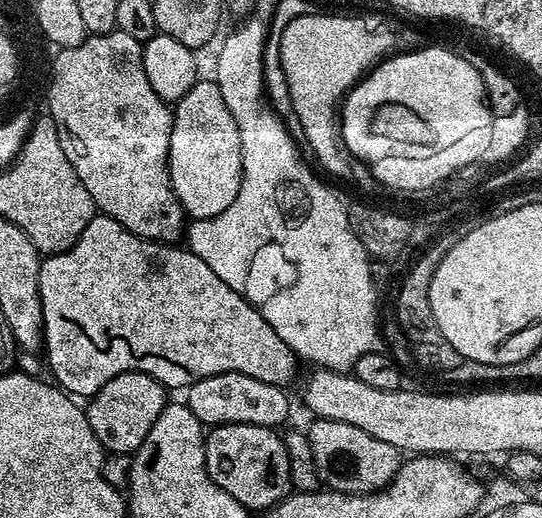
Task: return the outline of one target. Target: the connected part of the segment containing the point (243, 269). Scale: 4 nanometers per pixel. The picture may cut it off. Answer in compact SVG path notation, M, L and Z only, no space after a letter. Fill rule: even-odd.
M244 19L240 23L244 23L240 28L233 29L224 38L223 45L219 48L219 57L215 60L215 73L213 73L214 82L221 90L221 98L225 98L225 106L229 106L229 114L233 114L233 122L237 122L237 134L241 134L241 166L243 167L241 190L237 198L233 198L229 210L221 210L221 214L208 220L191 220L185 232L185 244L193 254L197 254L197 258L201 258L201 262L205 262L205 266L209 266L209 270L213 270L213 274L217 274L217 278L221 278L221 282L225 282L225 286L233 286L237 294L244 296L259 311L261 318L265 318L265 322L269 322L269 326L277 330L281 342L285 342L285 346L292 348L300 361L308 360L315 368L330 368L332 372L346 373L354 369L357 358L370 352L378 352L384 347L383 340L379 337L379 312L375 309L377 286L371 281L372 261L367 255L365 246L351 228L348 205L346 203L343 205L339 201L338 194L333 189L326 188L311 173L312 165L310 163L307 165L303 161L306 160L304 153L299 151L293 138L289 138L289 130L285 130L281 118L272 110L267 94L263 90L263 44L267 41L267 24L264 21L251 19Z

